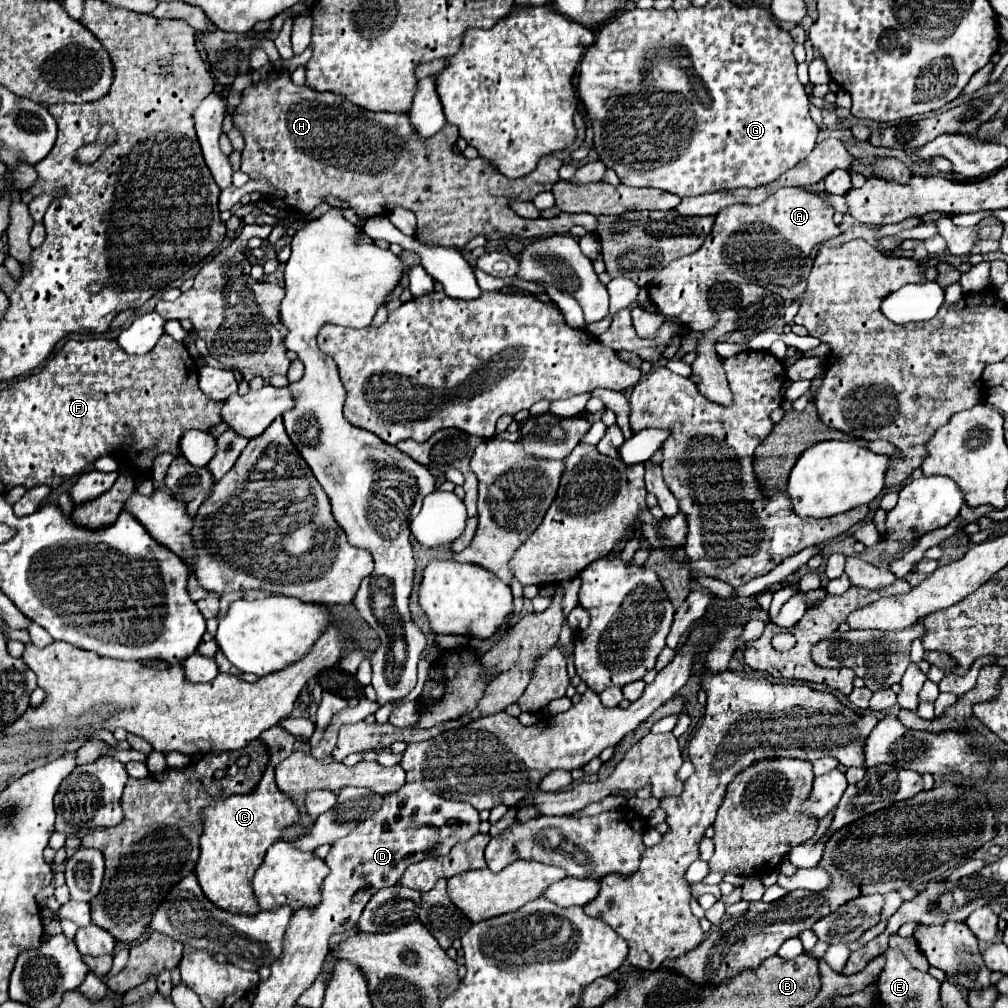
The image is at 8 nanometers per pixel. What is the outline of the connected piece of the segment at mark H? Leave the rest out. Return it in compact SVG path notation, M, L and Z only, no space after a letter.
M280 75L276 79L270 79L266 83L258 83L258 85L250 85L244 89L242 93L242 101L240 105L236 107L234 111L234 125L242 131L244 135L244 141L246 141L246 147L242 151L242 171L250 177L250 179L266 179L274 189L278 191L284 191L286 197L282 197L282 201L294 209L294 211L302 211L302 213L312 213L318 205L326 203L328 197L336 197L344 203L348 203L348 207L358 215L360 223L364 223L366 219L374 217L374 215L388 215L394 207L404 207L404 209L410 209L416 219L418 219L418 225L416 225L416 239L422 243L422 245L442 245L442 247L452 247L452 249L464 249L466 243L484 233L488 239L504 239L504 237L520 237L520 239L534 239L538 237L540 233L568 233L570 229L558 229L562 227L560 223L532 223L532 219L522 219L518 217L510 207L508 207L508 201L512 197L518 197L522 201L532 201L538 193L542 191L550 191L552 185L558 181L558 169L562 167L562 161L556 159L554 155L544 155L540 161L538 161L538 167L526 175L526 177L520 177L520 179L508 179L506 175L502 175L490 161L477 157L475 159L466 159L462 153L454 151L454 145L456 145L456 139L458 139L458 129L450 123L446 123L446 127L442 129L442 133L436 133L436 137L430 137L430 139L418 139L418 135L414 133L414 129L410 127L410 121L408 121L408 115L402 113L402 115L396 115L396 113L374 113L374 111L368 111L368 109L362 109L358 105L352 105L348 103L344 97L340 95L334 95L334 93L320 93L320 91L314 91L310 87L298 87L290 81L288 75Z

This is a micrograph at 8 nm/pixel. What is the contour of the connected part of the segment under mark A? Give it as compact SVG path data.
M800 187L778 189L758 205L728 205L716 215L712 233L696 253L672 261L654 277L648 285L650 301L668 321L704 331L718 321L706 303L706 291L716 281L758 283L782 299L796 299L806 289L812 247L840 235L832 215L834 209L828 203Z

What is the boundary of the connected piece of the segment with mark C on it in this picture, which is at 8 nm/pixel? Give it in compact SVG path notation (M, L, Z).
M274 725L262 733L260 741L268 751L268 765L260 783L246 795L230 795L224 801L216 801L202 811L202 837L200 837L200 857L196 865L196 877L204 895L218 907L236 913L256 913L258 903L250 887L250 879L258 865L262 863L268 847L280 841L280 831L298 821L298 809L286 797L274 781L274 767L278 761L294 749L294 735L290 735L280 725Z

